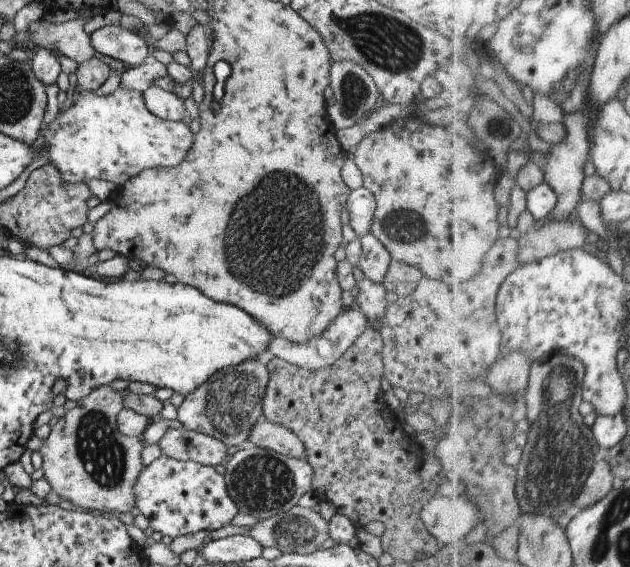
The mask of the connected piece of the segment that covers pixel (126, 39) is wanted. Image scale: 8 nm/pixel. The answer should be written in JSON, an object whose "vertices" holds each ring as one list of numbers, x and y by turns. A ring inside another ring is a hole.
{"vertices":[[119,25,100,27,91,32,89,37,96,52,116,58,128,66,140,66,149,58,150,52,145,42]]}

